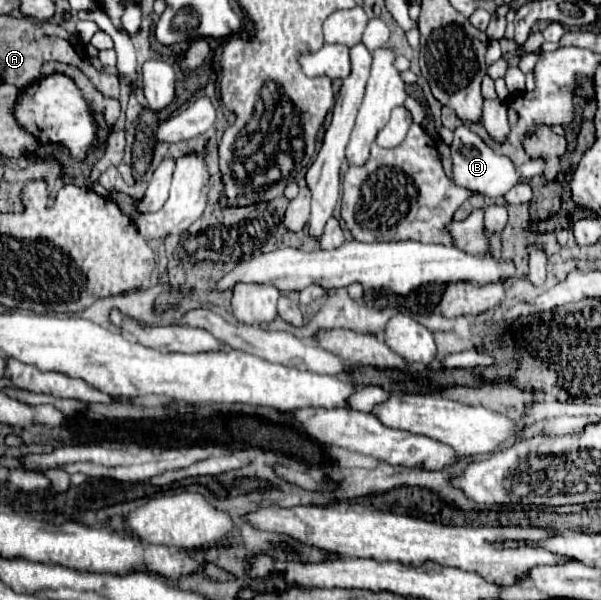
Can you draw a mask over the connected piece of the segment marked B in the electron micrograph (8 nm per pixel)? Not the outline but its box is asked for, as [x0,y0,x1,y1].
[450,125,518,197]

